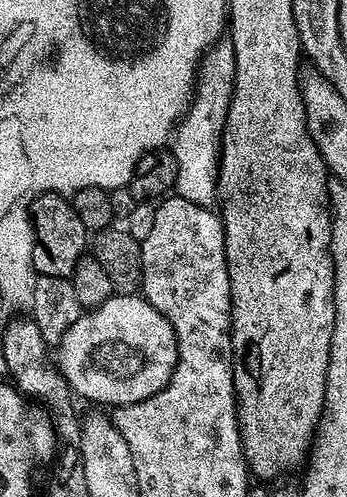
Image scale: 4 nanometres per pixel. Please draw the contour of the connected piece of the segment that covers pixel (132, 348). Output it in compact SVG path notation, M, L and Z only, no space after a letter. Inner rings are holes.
M113 293L110 298L94 309L87 309L76 320L76 324L72 324L68 332L64 332L62 339L56 343L56 350L58 350L56 367L73 393L79 399L87 398L88 401L99 402L107 408L143 402L148 400L148 396L160 392L160 388L168 384L178 359L178 345L172 326L168 324L168 320L164 320L164 316L160 316L160 312L156 312L156 308L152 308L152 304L148 304L148 300L142 297L141 293ZM104 340L120 340L122 348L126 348L126 354L86 354L90 346L100 344Z

